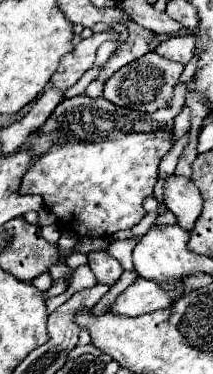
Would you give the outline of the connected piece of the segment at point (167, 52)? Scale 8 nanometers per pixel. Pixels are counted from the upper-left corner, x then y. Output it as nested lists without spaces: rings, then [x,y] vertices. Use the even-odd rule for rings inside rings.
[[[187,35],[187,37],[169,37],[165,39],[165,43],[159,43],[155,47],[155,53],[163,55],[165,59],[177,61],[181,65],[187,65],[187,61],[193,57],[195,51],[195,37]]]

